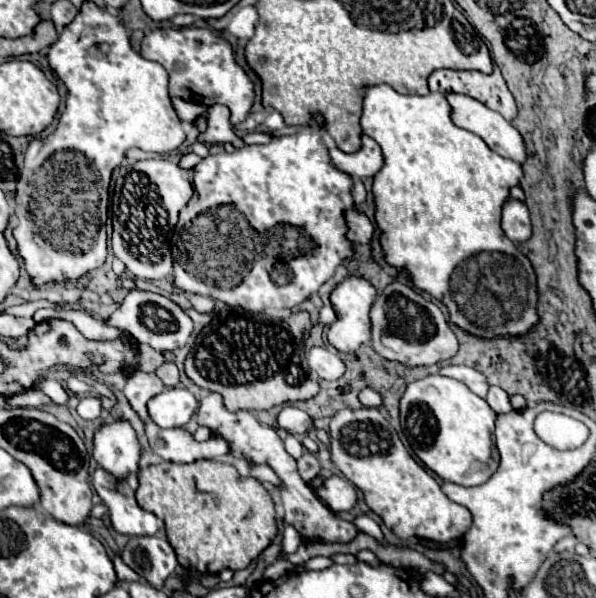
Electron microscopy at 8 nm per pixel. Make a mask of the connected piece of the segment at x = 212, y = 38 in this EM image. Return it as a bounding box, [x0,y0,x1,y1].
[140,28,254,126]

